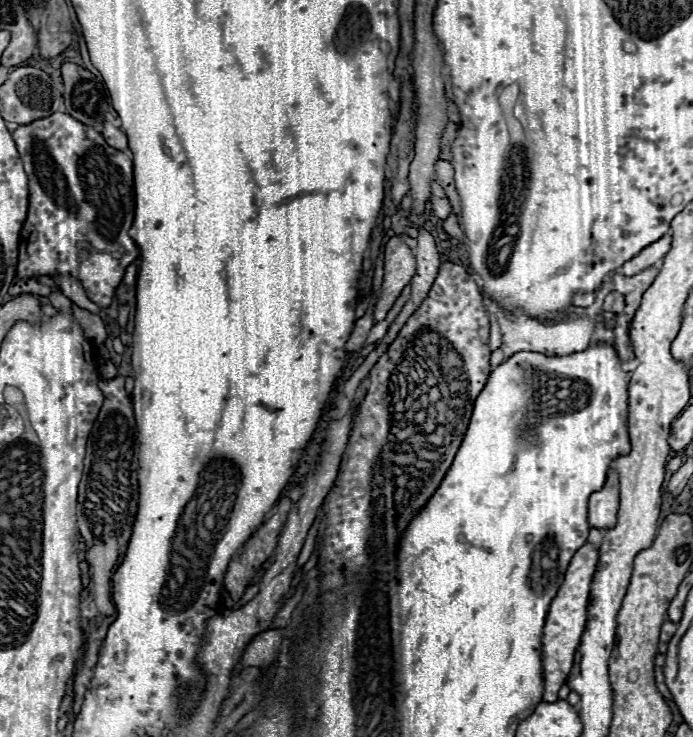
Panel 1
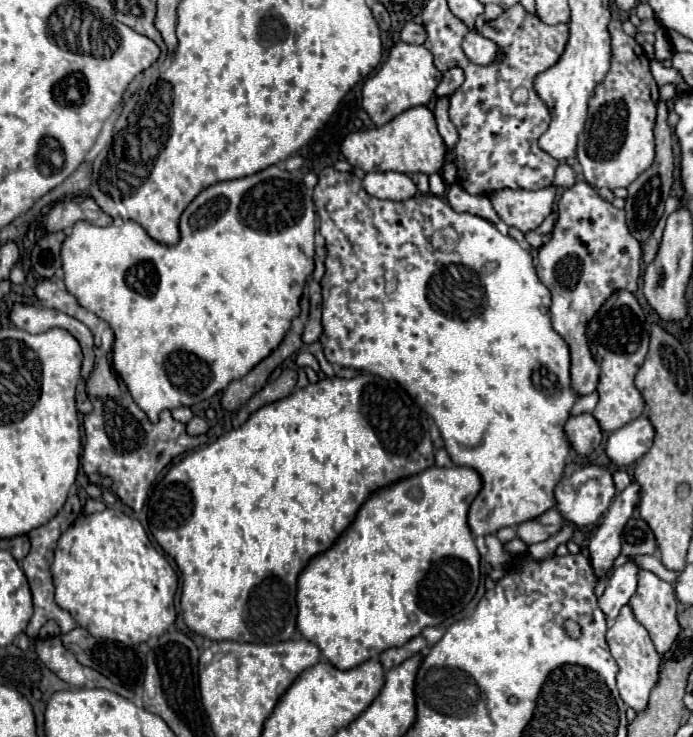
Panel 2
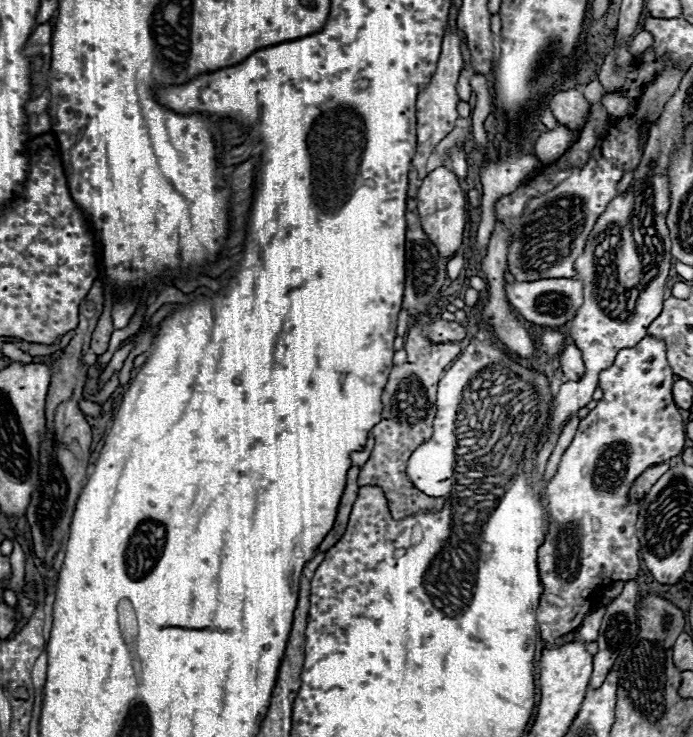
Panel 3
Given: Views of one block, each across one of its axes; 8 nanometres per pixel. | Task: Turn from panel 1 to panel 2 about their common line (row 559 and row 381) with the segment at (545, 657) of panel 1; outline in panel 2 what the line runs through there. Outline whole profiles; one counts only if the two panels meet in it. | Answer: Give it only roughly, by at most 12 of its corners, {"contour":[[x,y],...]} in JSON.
{"contour":[[576,182],[538,252],[572,386],[596,390],[586,324],[636,292],[642,250],[624,210]]}

